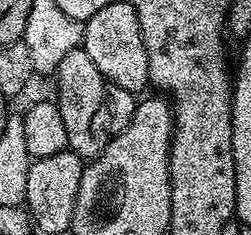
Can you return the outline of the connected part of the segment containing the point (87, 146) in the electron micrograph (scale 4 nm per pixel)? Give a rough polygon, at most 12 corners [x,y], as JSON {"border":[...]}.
{"border":[[81,46],[58,62],[54,102],[68,148],[85,162],[102,147],[96,115],[106,81]]}

